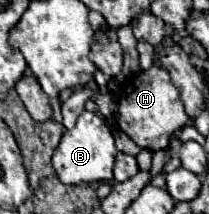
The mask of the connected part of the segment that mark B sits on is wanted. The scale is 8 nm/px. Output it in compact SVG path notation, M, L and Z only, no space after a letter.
M84 110L72 130L62 134L62 140L52 156L54 170L62 184L94 184L94 182L114 182L114 160L116 160L116 146L110 128L106 126L104 118L94 112Z

